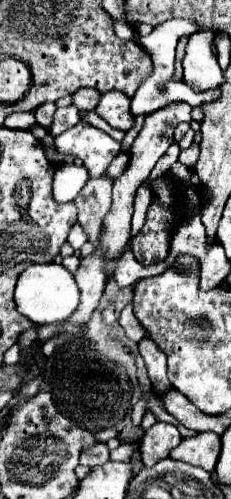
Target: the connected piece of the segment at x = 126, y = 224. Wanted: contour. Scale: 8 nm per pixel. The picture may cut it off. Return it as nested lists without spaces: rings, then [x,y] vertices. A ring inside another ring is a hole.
[[[179,103],[177,107],[165,107],[165,111],[157,111],[153,115],[147,115],[145,123],[143,123],[143,129],[139,131],[137,139],[131,145],[129,163],[127,163],[125,171],[121,173],[121,177],[117,177],[115,183],[113,183],[113,197],[111,197],[113,203],[111,203],[109,215],[105,217],[101,239],[99,239],[101,251],[105,255],[105,267],[103,267],[103,271],[105,271],[107,277],[113,277],[113,273],[115,273],[115,261],[127,249],[127,243],[131,239],[129,237],[129,229],[131,229],[131,215],[133,215],[135,193],[137,193],[139,185],[149,177],[149,173],[153,171],[153,167],[161,159],[161,155],[169,149],[169,145],[173,141],[173,131],[175,131],[177,123],[181,123],[181,121],[191,123],[191,107],[185,105],[185,103]]]

